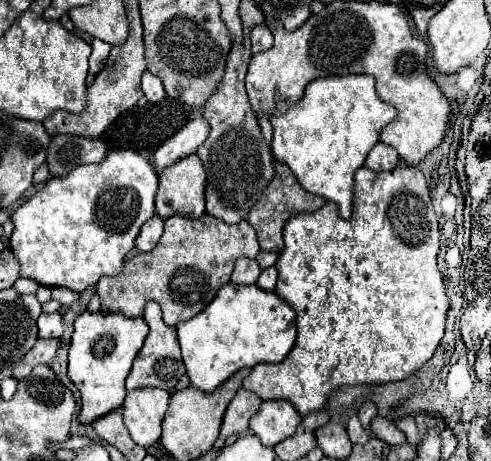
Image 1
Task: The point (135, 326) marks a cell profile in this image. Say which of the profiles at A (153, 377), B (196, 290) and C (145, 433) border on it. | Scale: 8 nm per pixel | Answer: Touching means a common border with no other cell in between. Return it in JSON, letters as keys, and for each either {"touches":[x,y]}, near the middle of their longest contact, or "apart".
{"A":{"touches":[137,352]},"B":{"touches":[124,315]},"C":{"touches":[124,399]}}

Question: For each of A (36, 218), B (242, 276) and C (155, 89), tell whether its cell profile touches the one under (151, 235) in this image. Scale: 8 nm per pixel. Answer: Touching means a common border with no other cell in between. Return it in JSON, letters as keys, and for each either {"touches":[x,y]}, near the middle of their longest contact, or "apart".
{"A":{"touches":[139,231]},"B":"apart","C":"apart"}

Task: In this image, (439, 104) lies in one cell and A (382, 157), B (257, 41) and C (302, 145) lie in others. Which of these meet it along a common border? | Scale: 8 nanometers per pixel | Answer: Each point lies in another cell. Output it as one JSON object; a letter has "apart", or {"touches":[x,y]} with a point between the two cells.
{"A":{"touches":[393,147]},"B":{"touches":[272,43]},"C":{"touches":[375,91]}}

